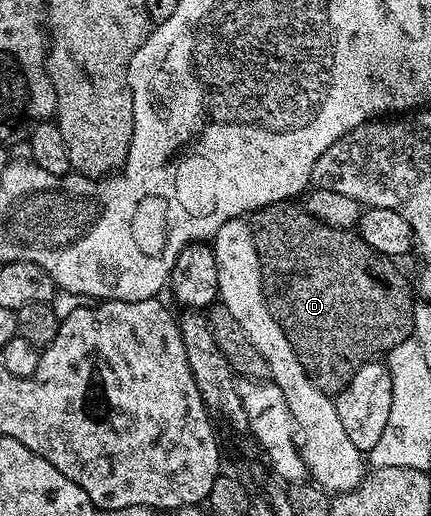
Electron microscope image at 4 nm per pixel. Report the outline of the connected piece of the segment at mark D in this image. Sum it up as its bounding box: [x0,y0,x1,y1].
[251,203,415,395]

